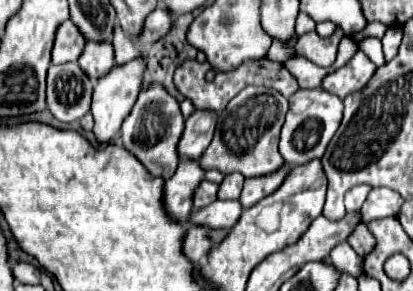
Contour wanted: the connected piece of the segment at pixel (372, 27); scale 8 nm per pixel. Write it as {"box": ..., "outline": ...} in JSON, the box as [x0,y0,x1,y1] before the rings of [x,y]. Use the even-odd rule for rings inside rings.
{"box":[351,22,387,44],"outline":[[[369,22],[361,32],[353,34],[351,38],[353,38],[355,44],[359,44],[359,42],[365,40],[365,38],[381,38],[381,36],[385,34],[385,30],[387,30],[385,24],[381,24],[381,22]]]}

